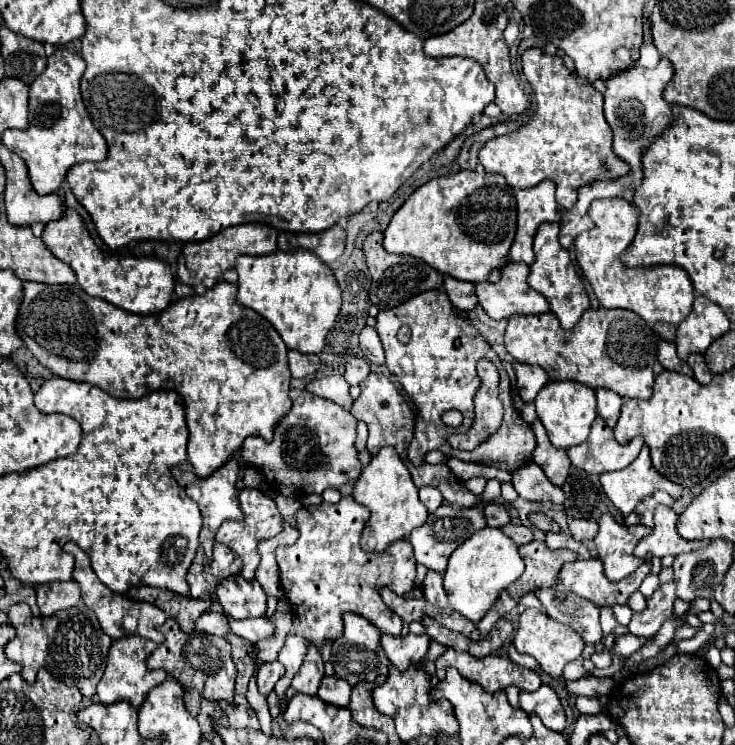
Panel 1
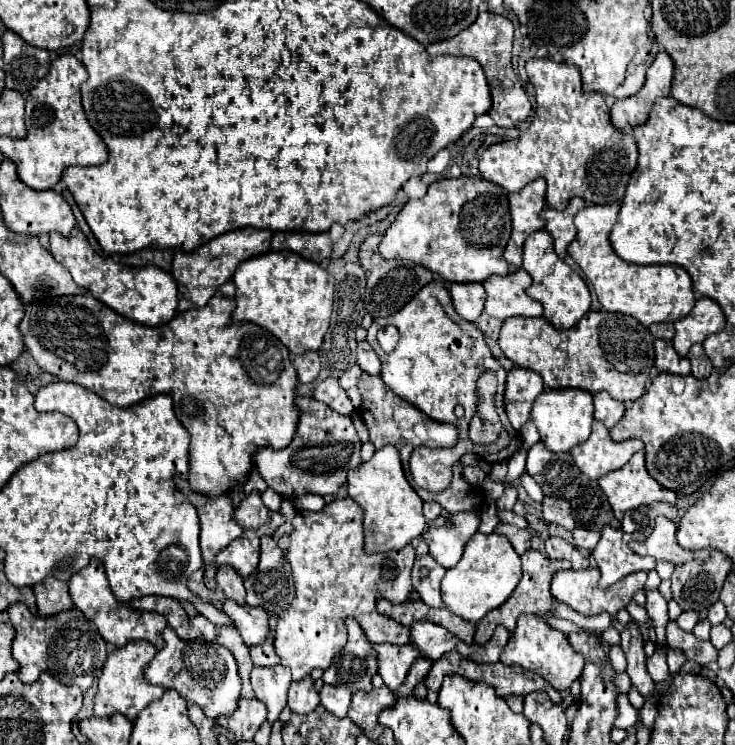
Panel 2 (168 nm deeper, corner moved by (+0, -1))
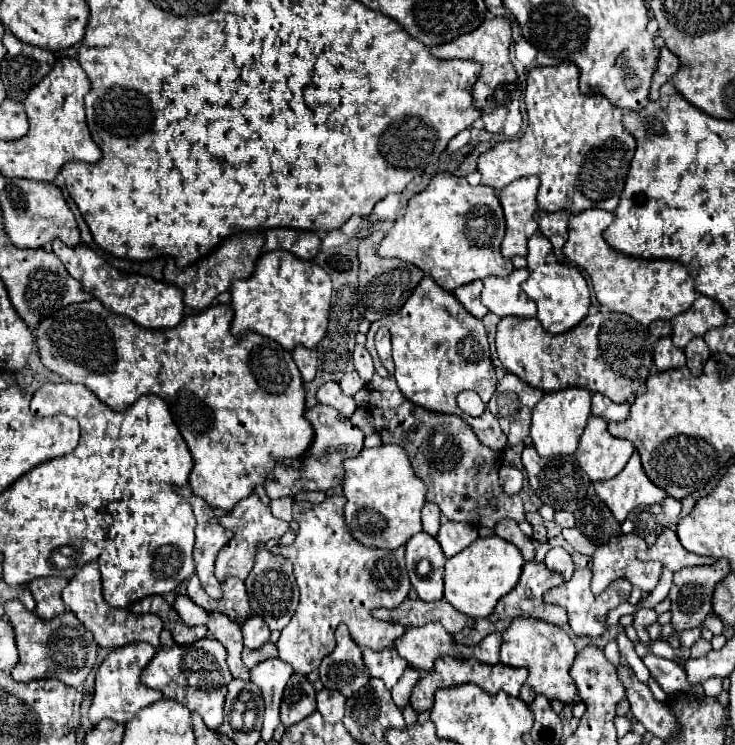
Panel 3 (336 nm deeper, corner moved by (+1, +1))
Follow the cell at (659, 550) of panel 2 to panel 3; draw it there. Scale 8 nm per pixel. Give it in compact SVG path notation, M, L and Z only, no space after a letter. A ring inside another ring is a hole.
M663 529L657 535L655 543L647 551L639 551L637 555L639 555L639 559L645 559L645 561L651 561L651 559L661 561L671 571L679 571L679 569L691 567L691 565L711 565L711 563L715 563L713 557L693 555L687 549L683 549L675 531L671 531L671 529Z

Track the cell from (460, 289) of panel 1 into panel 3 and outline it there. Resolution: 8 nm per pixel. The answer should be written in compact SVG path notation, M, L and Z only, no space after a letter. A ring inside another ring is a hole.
M471 281L469 285L461 285L453 291L453 295L459 299L459 303L477 319L483 319L487 315L487 307L481 303L481 289L483 283L481 281Z

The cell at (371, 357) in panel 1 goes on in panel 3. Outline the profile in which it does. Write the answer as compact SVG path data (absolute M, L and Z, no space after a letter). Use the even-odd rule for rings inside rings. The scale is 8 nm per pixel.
M357 345L355 351L353 351L353 363L355 363L355 369L359 373L359 377L369 383L371 377L375 375L375 367L373 367L373 359L369 355L369 351L365 349L365 345Z

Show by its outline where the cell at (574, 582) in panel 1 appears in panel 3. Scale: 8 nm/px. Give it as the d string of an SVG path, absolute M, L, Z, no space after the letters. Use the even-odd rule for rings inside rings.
M575 569L573 577L553 589L549 589L549 593L545 593L543 601L545 603L555 603L555 605L563 605L569 613L569 625L573 629L575 635L587 635L587 637L597 637L601 633L605 633L605 615L609 609L617 607L619 603L625 603L631 595L631 583L625 579L617 579L613 581L613 585L609 585L609 589L605 589L601 595L593 595L593 591L589 591L589 583L591 583L591 569Z

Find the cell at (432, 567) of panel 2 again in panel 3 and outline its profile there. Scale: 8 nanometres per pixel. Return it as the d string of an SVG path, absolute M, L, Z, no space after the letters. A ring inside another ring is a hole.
M417 533L409 539L405 547L409 579L419 599L443 599L443 565L447 559L435 537L427 533Z

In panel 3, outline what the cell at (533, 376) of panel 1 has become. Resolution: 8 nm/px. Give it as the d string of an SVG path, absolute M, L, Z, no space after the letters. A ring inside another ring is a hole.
M507 373L497 383L497 389L487 403L487 409L499 419L511 447L521 443L529 435L531 411L541 397L541 389L529 387L527 381L521 381L513 373Z

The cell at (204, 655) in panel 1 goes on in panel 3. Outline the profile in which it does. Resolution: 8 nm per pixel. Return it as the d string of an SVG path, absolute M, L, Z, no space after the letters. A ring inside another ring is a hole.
M167 629L161 631L161 647L153 661L141 673L141 683L159 689L167 699L183 703L189 711L197 711L209 729L223 723L223 701L231 673L225 663L225 647L215 637L203 637L193 645L177 645Z

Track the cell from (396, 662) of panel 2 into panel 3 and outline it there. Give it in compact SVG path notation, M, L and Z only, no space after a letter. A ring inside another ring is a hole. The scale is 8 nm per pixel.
M363 649L363 661L369 675L379 677L387 689L391 689L399 681L399 677L409 665L395 649L383 649L383 651Z

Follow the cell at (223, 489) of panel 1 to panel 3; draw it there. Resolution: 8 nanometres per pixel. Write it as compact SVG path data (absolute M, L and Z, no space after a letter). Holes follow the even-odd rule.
M181 489L181 495L185 495L185 499L191 503L193 513L197 517L197 529L195 529L197 539L195 539L195 551L193 551L193 559L197 565L195 571L207 595L213 599L219 599L221 587L213 575L213 565L215 565L215 557L219 549L229 541L231 533L223 529L219 521L215 521L213 507L205 499L193 495L189 489Z

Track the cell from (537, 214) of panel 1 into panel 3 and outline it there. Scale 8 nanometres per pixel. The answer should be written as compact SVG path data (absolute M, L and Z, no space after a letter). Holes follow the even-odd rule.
M521 177L513 183L509 183L501 193L499 201L503 205L505 213L505 239L501 243L501 253L511 259L515 255L527 253L527 239L539 229L539 225L533 219L533 213L537 211L537 189L539 189L539 177Z

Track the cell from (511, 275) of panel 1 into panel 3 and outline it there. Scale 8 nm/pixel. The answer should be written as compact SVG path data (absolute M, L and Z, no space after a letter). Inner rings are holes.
M513 269L507 277L485 277L485 289L481 293L483 305L497 317L517 315L517 317L535 317L537 305L525 297L521 283L529 277L529 269Z

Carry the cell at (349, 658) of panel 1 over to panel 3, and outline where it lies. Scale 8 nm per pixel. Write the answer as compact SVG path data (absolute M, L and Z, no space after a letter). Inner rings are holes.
M347 625L337 627L337 647L323 659L319 677L327 689L339 689L345 697L351 697L357 689L363 689L369 681L361 647L349 635Z

